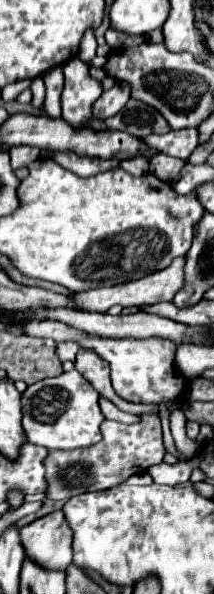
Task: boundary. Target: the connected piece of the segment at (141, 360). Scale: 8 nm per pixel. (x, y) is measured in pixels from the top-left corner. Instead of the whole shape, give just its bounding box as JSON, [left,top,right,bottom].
[27,321,187,403]

